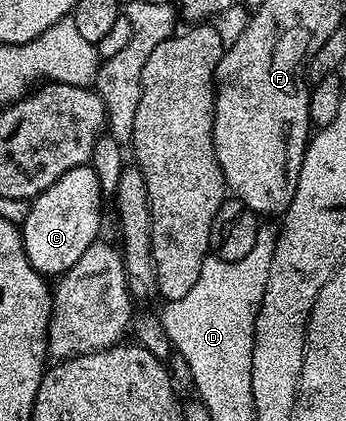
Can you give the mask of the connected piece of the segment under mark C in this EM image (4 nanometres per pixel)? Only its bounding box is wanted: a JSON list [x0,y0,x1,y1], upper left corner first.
[22,164,100,278]

